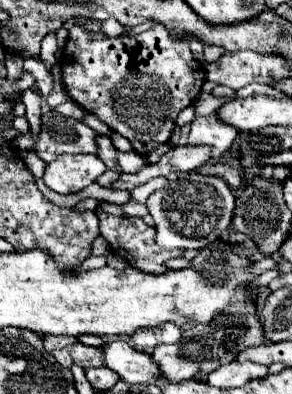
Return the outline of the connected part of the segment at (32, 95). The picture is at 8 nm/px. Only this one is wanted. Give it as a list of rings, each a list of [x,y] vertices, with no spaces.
[[[28,90],[22,92],[22,102],[26,106],[26,118],[30,122],[30,130],[34,134],[34,138],[40,132],[40,92],[38,90]]]

